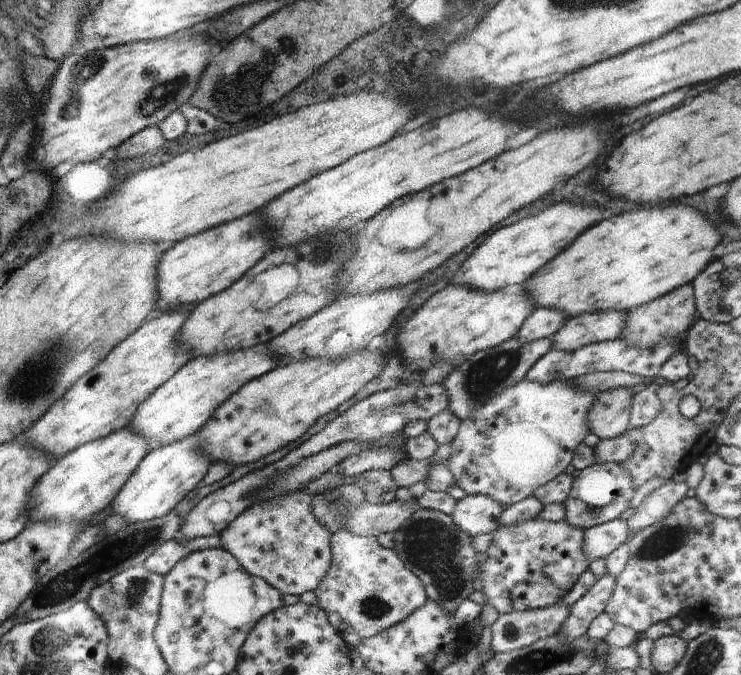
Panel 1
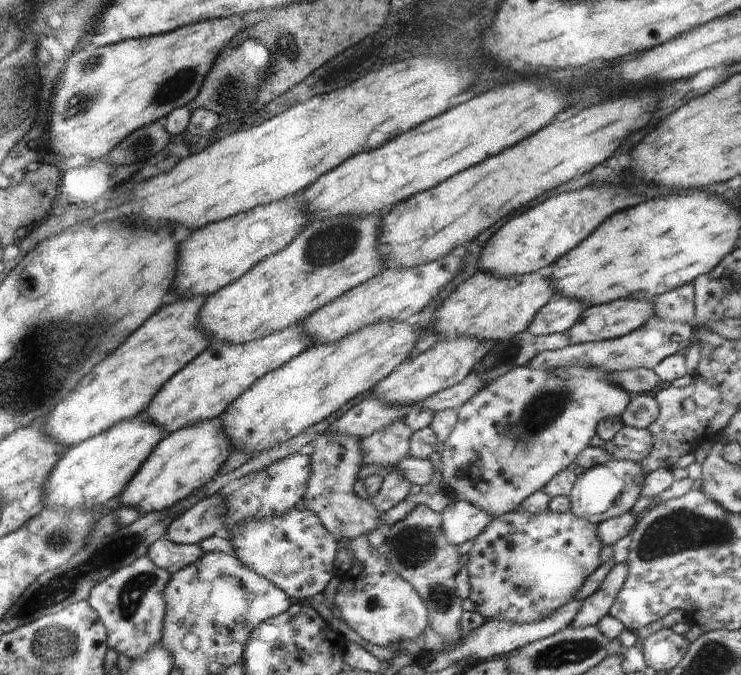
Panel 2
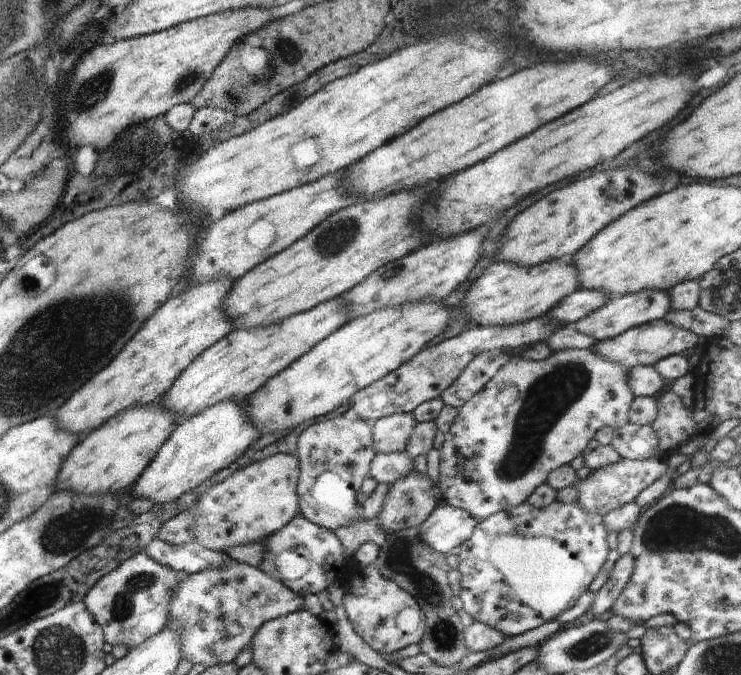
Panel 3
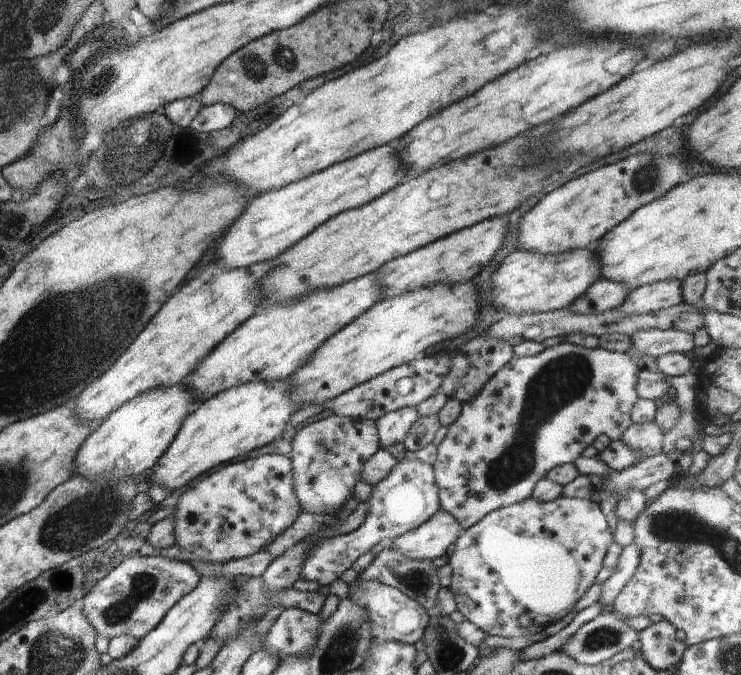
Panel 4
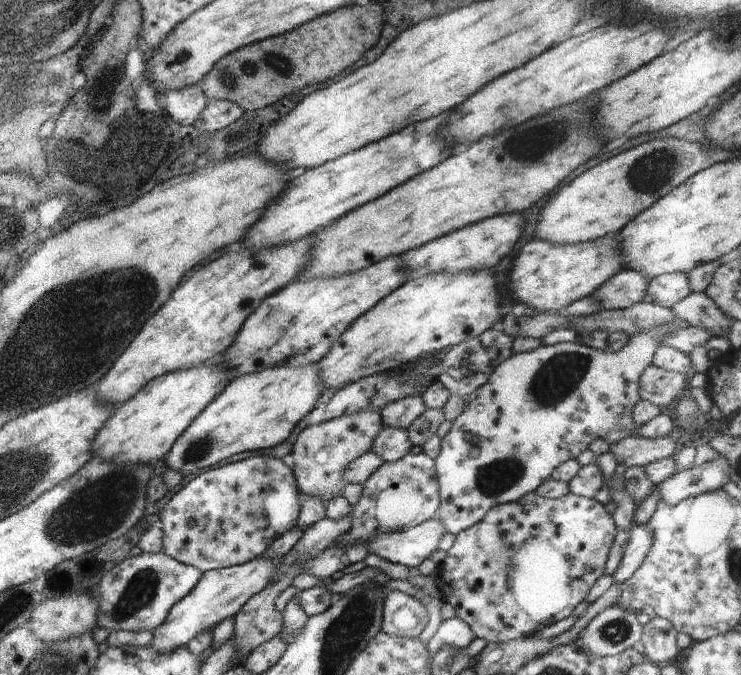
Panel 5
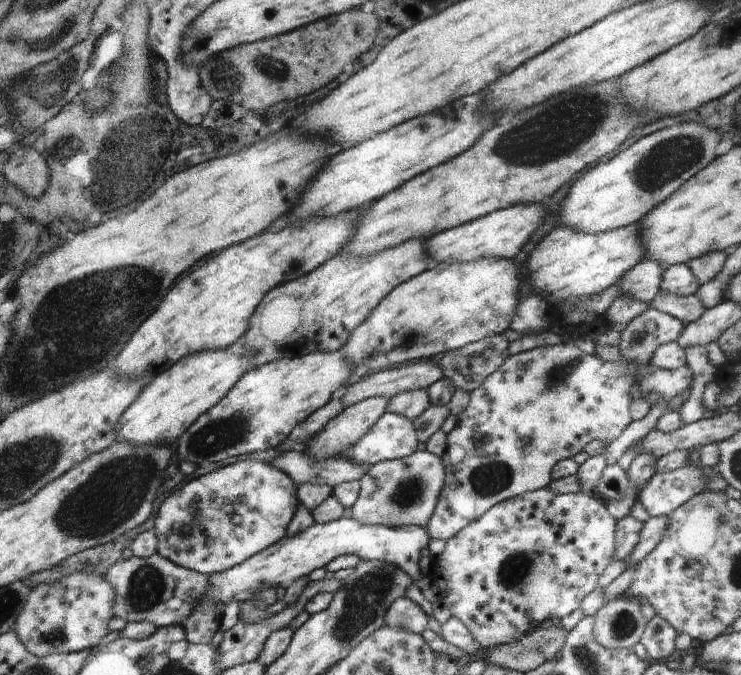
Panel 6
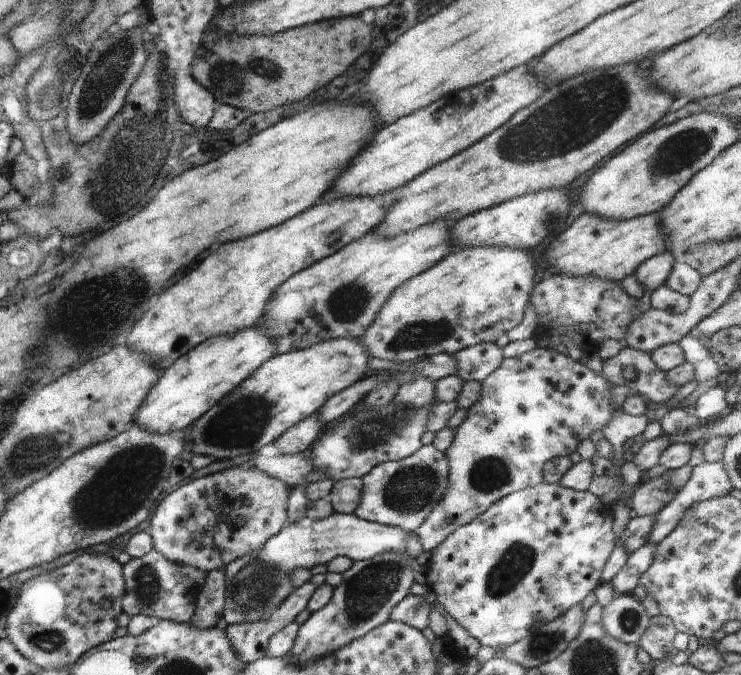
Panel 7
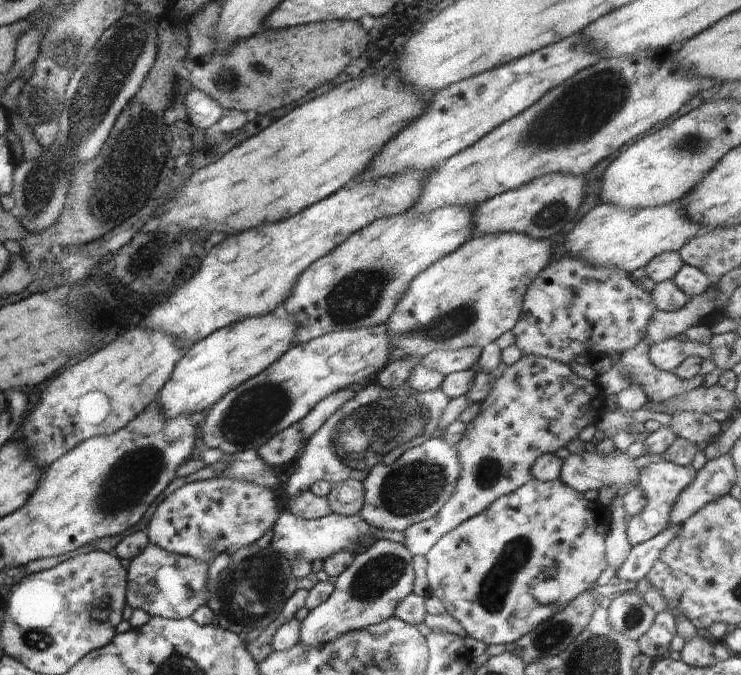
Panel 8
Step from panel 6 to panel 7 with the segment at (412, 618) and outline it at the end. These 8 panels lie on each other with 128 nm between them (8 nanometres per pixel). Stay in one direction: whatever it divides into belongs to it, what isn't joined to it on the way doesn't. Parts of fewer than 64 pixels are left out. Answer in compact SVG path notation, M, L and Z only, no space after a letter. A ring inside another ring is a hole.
M409 594L393 609L390 619L423 631L429 626L431 606L424 597Z

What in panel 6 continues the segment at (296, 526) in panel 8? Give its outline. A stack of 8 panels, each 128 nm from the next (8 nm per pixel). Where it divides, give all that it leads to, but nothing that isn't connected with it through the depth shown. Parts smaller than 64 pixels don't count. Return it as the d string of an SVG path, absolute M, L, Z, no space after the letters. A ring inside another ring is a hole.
M346 515L338 520L326 524L314 523L304 532L296 536L285 536L282 540L265 548L224 572L209 576L210 583L206 599L214 599L226 606L232 600L239 604L244 603L259 591L269 587L283 587L286 589L292 582L304 576L316 568L324 568L328 562L342 555L358 556L366 561L389 561L401 568L411 578L420 578L421 572L418 566L420 552L428 548L430 534L426 528L420 526L401 526L400 528L385 527L382 525L367 525L356 522L354 518Z

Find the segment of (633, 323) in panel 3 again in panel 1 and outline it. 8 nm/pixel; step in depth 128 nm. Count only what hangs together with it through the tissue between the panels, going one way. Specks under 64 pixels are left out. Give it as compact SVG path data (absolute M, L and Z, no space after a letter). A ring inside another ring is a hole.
M598 310L566 319L550 338L552 350L574 352L588 344L618 339L626 326L625 314L625 311Z

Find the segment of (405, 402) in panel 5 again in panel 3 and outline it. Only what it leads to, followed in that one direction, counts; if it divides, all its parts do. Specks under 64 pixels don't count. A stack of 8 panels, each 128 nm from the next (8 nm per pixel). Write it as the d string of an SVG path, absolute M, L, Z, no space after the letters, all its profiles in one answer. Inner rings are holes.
M395 413L371 423L376 453L405 451L416 424L411 413Z

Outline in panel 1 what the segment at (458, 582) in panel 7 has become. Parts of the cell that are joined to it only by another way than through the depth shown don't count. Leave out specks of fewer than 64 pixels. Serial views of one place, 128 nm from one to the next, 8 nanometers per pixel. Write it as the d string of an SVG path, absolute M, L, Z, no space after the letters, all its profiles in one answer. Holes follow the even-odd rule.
M532 519L516 526L497 528L486 558L479 563L478 576L486 602L498 612L524 612L562 601L580 574L589 568L588 556L582 552L583 531L565 520L546 522Z

